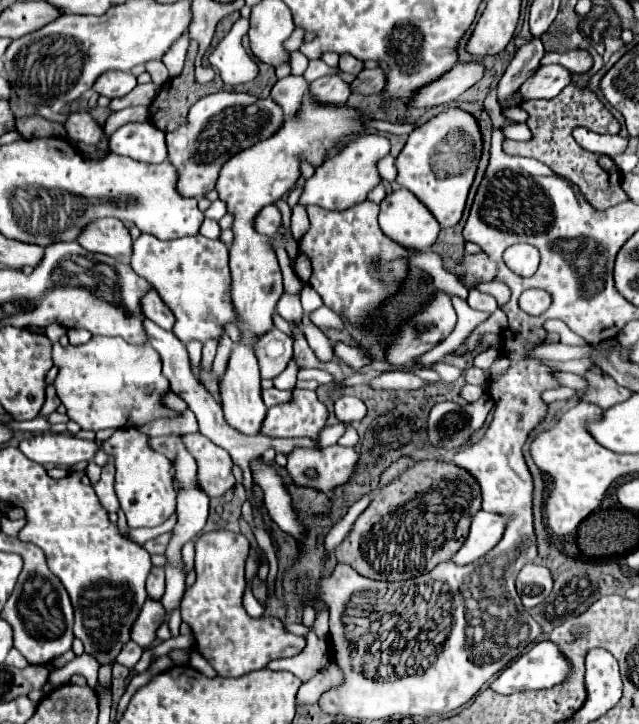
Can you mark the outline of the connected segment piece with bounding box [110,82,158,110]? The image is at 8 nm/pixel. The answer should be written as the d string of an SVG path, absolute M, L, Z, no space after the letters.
M144 84L144 86L136 86L128 96L124 98L116 98L112 100L110 108L112 110L122 110L122 108L128 108L128 106L150 106L150 102L154 100L154 96L158 94L158 86L156 84Z

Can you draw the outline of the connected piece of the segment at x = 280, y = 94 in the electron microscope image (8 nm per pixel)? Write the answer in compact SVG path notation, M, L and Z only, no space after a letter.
M286 76L274 84L270 98L282 108L284 118L292 118L300 110L306 86L308 82L302 76Z

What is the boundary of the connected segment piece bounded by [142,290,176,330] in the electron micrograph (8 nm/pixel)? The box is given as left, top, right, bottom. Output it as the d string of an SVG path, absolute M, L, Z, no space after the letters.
M152 290L152 294L146 294L146 298L142 302L142 310L144 310L146 318L150 318L152 322L160 324L164 330L172 330L176 318L174 318L172 310L158 298L156 290Z

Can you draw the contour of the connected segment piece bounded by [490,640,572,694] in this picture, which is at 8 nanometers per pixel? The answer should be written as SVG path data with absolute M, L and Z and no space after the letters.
M542 640L530 652L520 656L512 666L502 670L500 676L490 684L490 688L500 694L514 694L522 690L546 690L564 682L570 672L572 672L572 664L564 656L564 652L560 652L560 646L550 640Z

